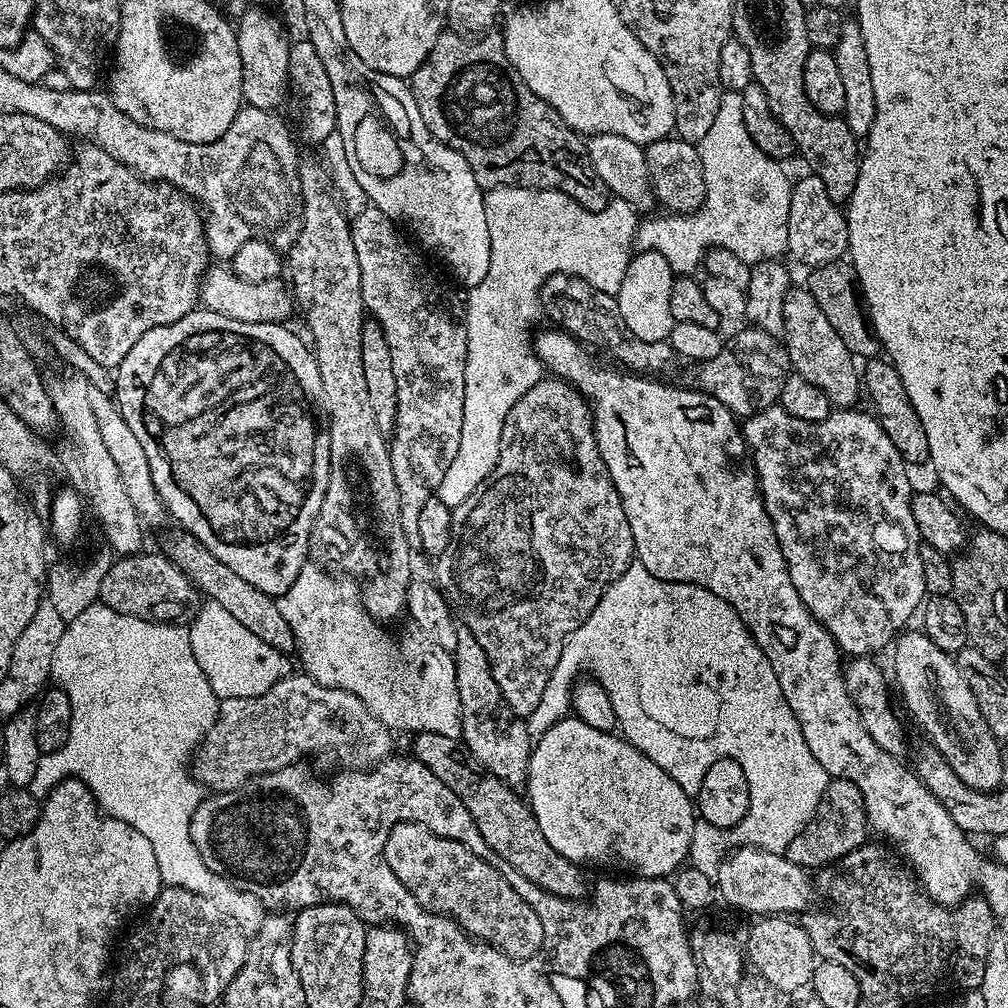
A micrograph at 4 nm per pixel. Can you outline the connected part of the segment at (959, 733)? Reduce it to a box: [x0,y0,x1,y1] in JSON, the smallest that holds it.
[891,630,1004,792]

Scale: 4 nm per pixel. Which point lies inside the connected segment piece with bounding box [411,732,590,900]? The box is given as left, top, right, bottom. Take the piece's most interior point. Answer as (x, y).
(505, 819)

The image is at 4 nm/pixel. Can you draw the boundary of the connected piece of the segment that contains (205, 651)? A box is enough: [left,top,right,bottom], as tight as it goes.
[189,600,291,700]

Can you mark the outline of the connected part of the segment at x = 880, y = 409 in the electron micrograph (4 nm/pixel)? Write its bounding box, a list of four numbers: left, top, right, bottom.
[862,358,930,466]

